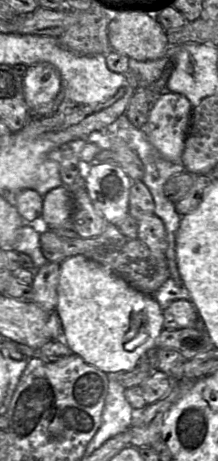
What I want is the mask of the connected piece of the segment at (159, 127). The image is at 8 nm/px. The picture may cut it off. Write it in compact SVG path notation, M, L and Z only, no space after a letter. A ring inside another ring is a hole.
M165 90L150 107L142 130L148 141L171 162L180 162L193 107L182 94Z

